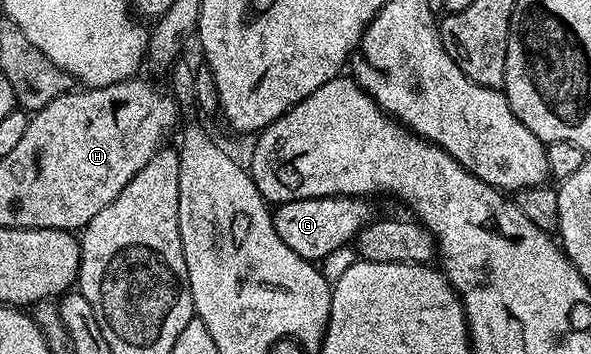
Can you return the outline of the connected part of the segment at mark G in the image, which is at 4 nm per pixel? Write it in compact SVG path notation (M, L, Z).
M315 197L314 199L294 199L281 201L275 206L274 220L278 239L302 255L302 259L313 263L323 262L330 251L338 247L352 245L356 237L373 220L374 214L367 200L362 197Z

